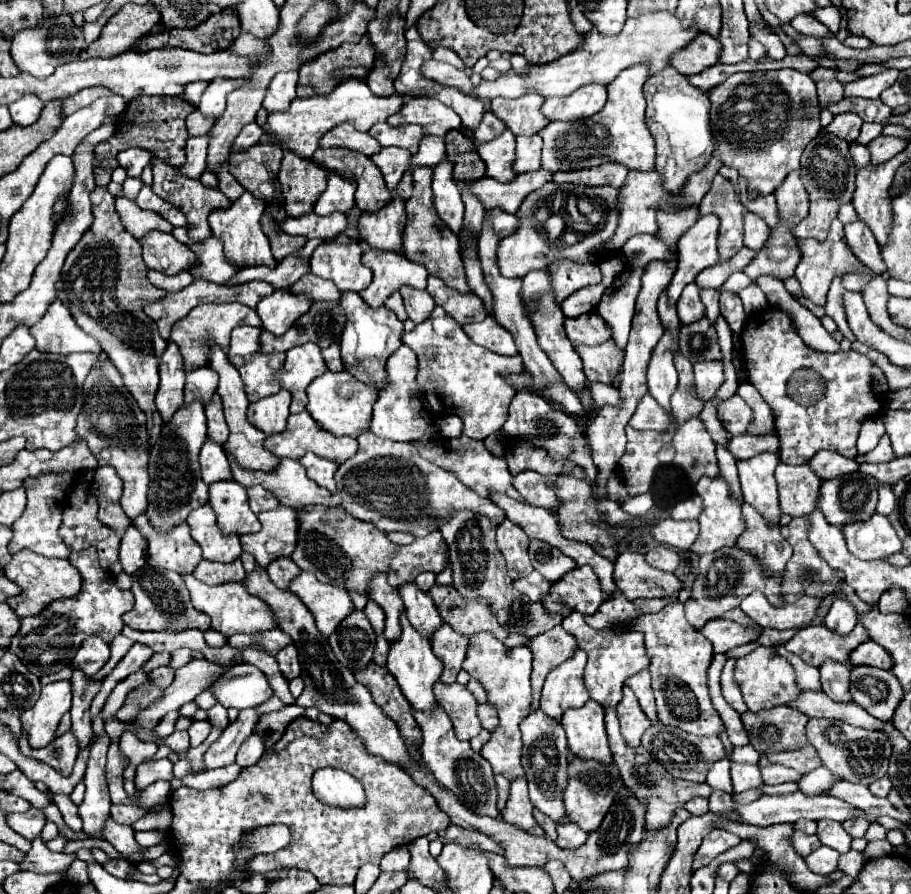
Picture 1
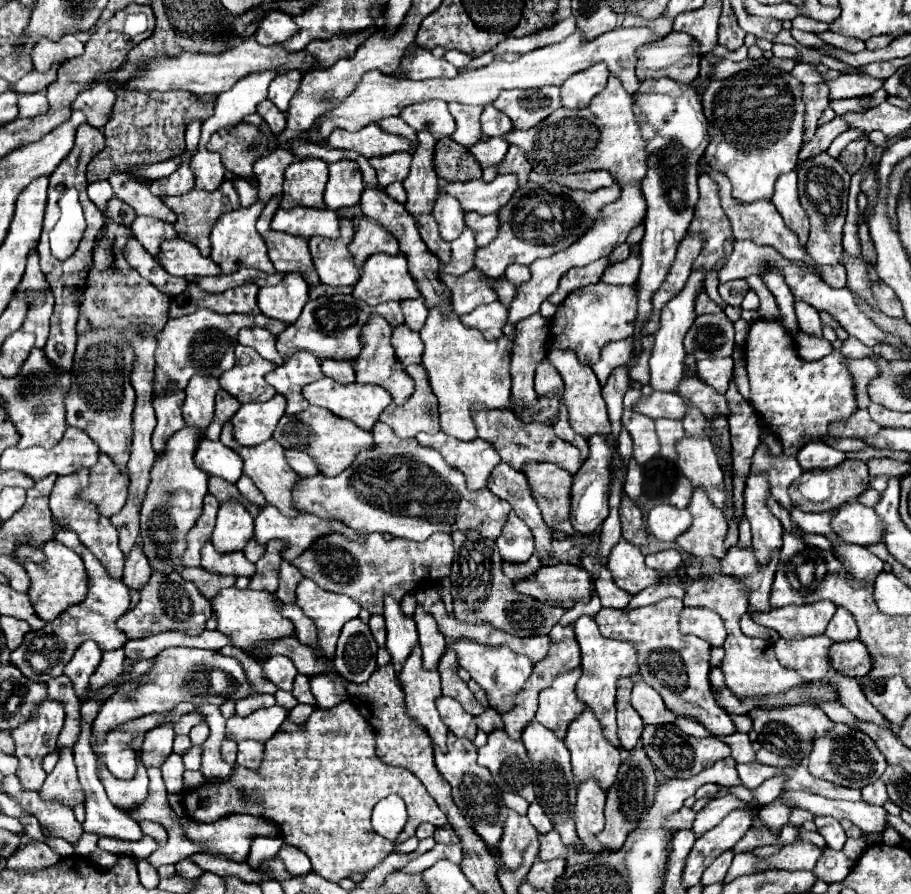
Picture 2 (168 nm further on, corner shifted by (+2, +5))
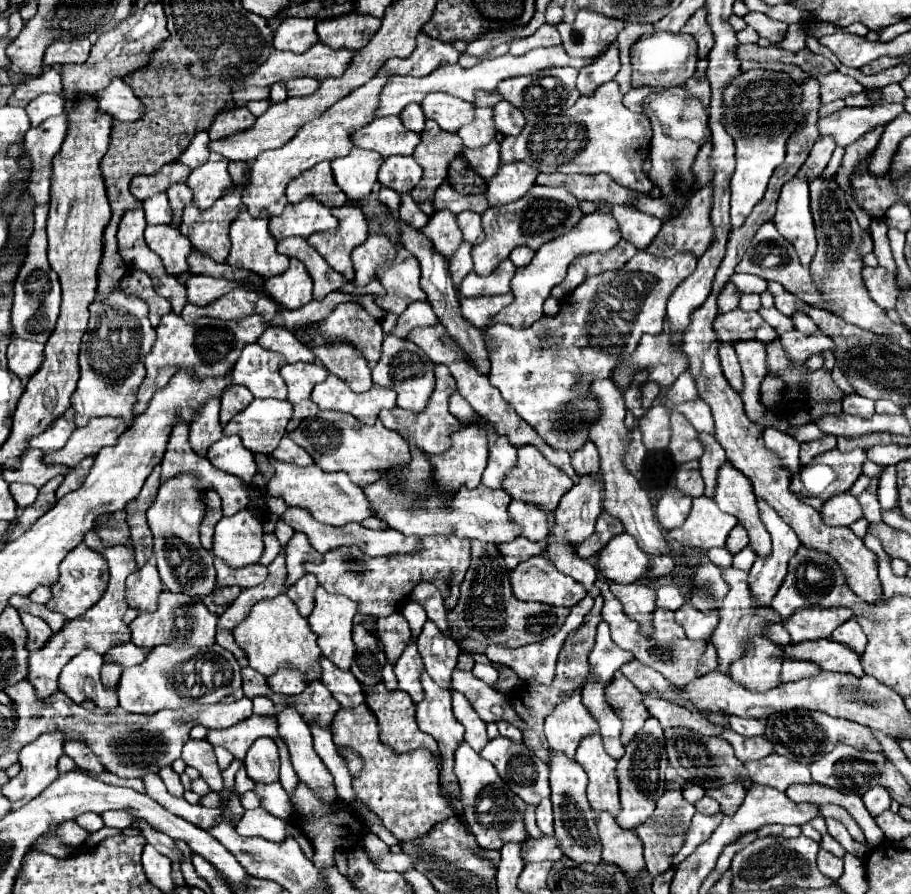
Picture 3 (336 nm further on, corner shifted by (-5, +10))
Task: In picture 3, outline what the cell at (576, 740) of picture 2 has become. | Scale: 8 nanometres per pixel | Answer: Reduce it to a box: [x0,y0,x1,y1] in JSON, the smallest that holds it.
[575,735,619,817]

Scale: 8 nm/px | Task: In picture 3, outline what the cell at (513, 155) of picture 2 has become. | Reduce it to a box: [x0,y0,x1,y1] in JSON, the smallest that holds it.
[487,163,539,207]

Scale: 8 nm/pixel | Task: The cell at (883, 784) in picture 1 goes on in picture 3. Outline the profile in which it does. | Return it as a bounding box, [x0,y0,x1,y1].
[861,785,891,817]

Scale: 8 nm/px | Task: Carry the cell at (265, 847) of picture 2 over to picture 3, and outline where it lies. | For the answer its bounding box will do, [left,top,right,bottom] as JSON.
[237,807,287,841]

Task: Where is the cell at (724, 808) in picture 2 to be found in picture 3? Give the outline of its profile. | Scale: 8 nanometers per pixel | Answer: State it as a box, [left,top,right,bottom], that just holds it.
[671,813,723,867]

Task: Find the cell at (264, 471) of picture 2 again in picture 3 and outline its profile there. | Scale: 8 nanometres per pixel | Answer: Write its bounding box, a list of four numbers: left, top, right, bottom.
[267,457,375,527]

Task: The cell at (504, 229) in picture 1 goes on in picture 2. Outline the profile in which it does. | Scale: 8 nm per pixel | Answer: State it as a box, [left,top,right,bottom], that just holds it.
[466,212,500,246]

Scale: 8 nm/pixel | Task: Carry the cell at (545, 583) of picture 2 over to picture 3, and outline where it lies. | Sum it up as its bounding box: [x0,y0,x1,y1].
[511,557,587,607]

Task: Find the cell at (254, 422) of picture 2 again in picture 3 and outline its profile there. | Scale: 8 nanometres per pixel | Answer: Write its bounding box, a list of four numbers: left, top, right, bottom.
[223,399,293,453]

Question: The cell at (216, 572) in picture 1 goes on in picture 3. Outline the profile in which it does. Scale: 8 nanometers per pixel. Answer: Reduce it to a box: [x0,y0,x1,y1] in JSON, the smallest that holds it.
[203,587,239,615]

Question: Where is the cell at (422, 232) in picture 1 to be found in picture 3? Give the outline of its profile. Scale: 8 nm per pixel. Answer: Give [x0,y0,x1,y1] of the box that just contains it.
[409,121,463,213]

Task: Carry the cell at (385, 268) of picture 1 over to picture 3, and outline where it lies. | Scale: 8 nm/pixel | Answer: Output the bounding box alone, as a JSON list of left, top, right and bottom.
[375,257,427,315]

